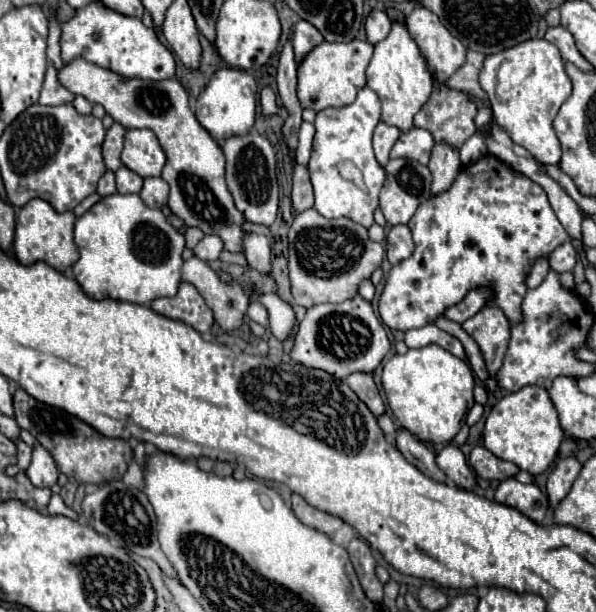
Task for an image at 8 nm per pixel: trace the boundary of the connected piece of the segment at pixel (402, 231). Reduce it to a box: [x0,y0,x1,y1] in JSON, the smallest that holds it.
[387,225,415,265]

